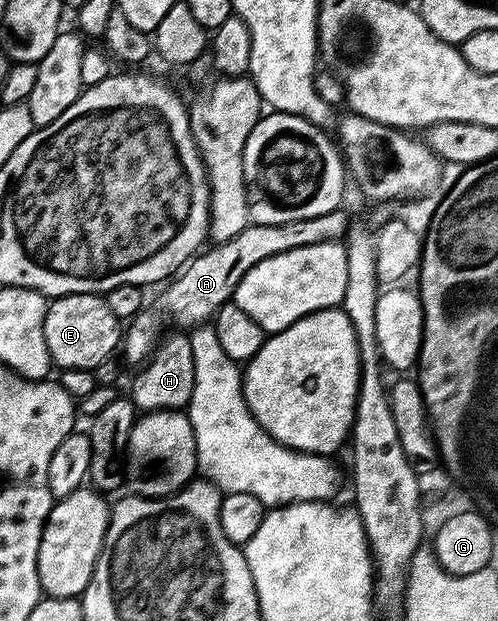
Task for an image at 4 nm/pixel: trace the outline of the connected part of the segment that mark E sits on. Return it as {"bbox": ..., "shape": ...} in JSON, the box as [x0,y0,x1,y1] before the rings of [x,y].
{"bbox":[44,295,120,371],"shape":[[[60,295],[47,306],[44,341],[48,341],[50,362],[55,368],[89,371],[103,366],[109,360],[106,358],[119,350],[120,321],[102,295]]]}

